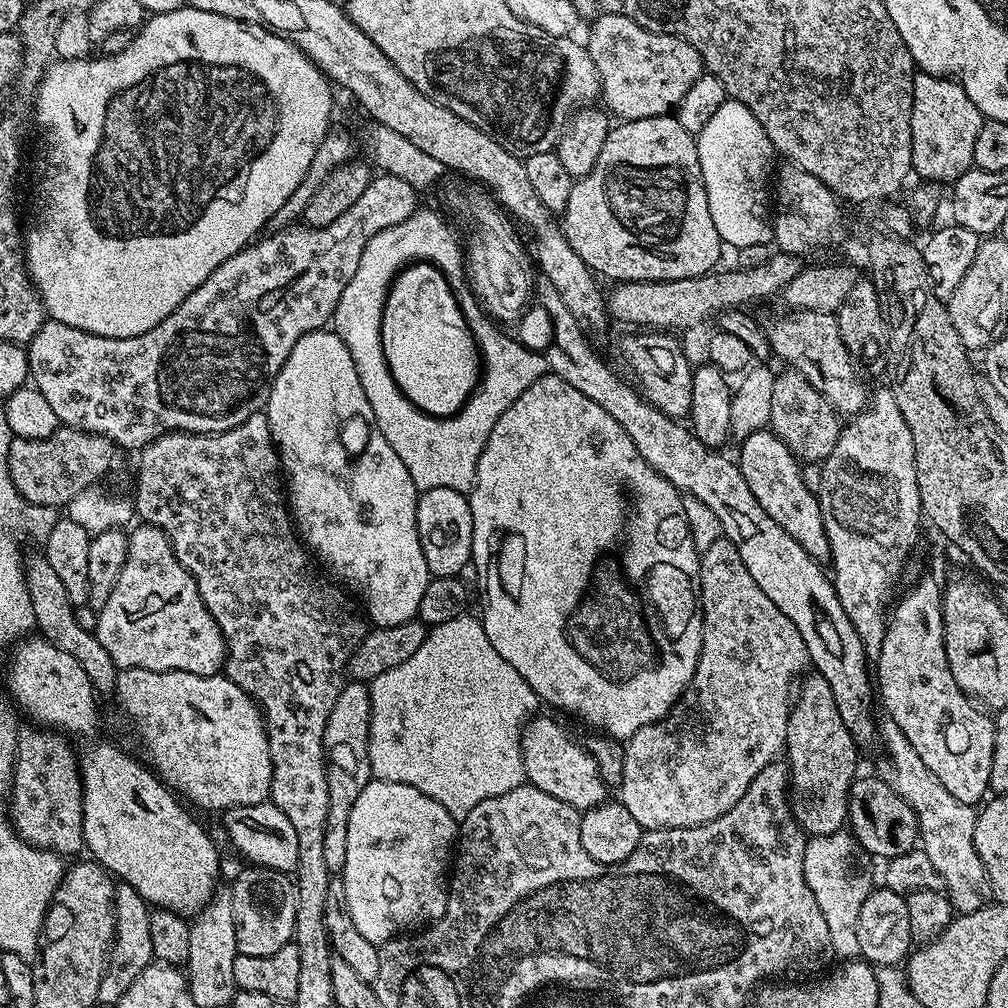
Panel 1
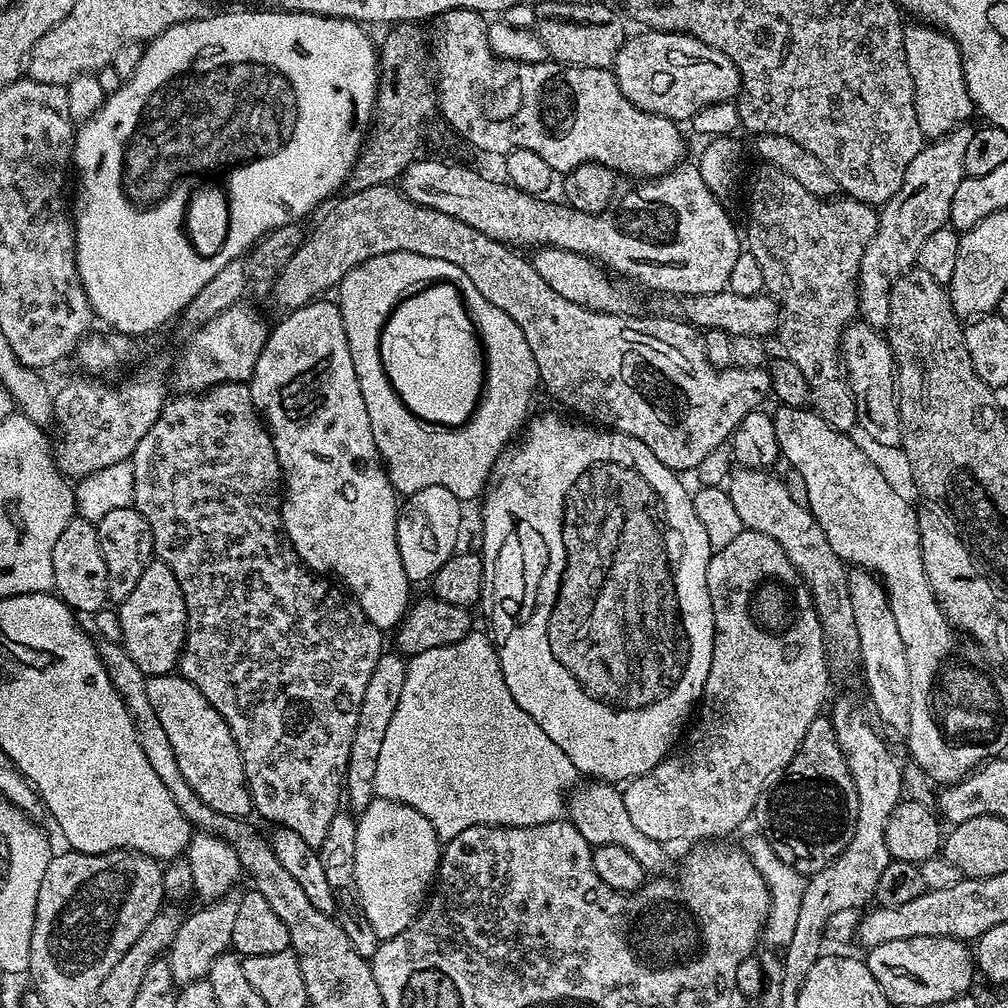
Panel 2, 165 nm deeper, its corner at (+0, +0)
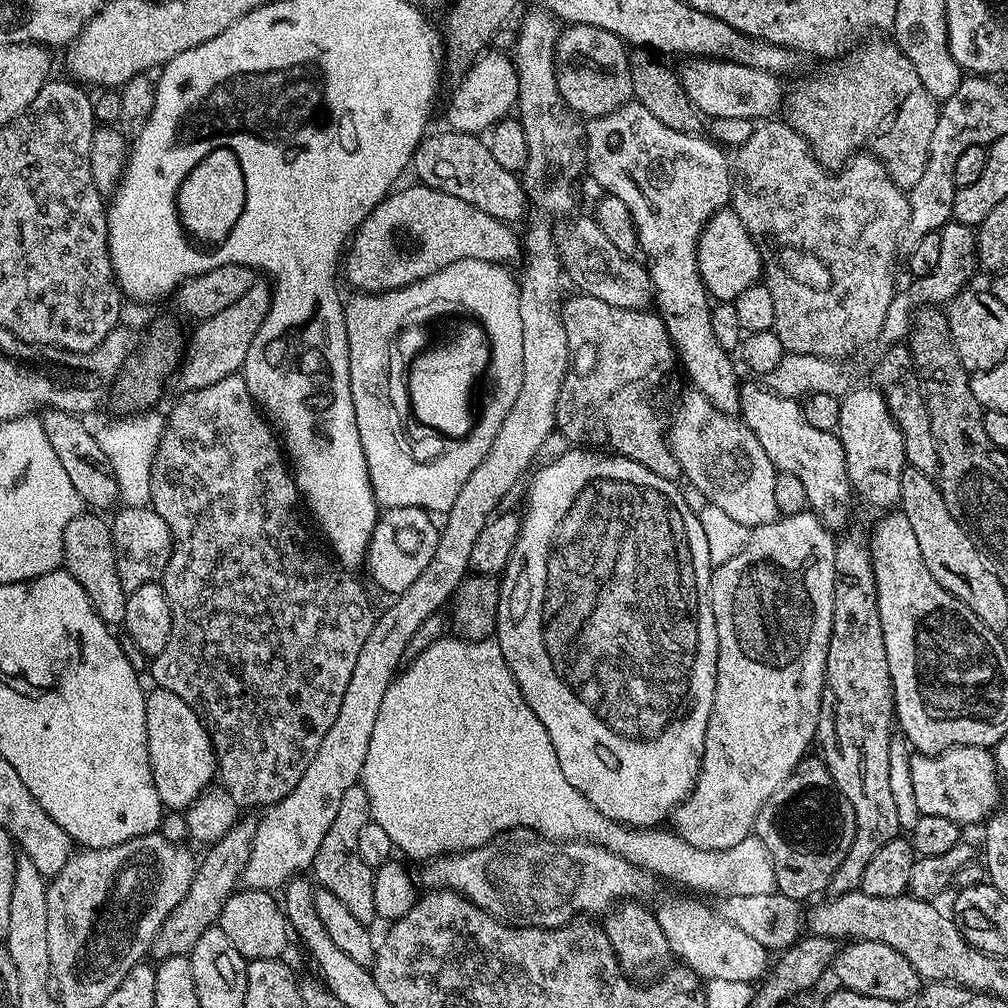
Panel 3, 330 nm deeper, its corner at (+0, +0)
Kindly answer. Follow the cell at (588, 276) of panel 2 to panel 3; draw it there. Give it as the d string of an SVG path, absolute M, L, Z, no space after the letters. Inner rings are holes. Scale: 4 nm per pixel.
M413 182L409 188L399 188L389 192L384 201L360 223L347 245L342 260L342 276L361 293L379 294L405 288L459 260L481 260L512 266L516 259L516 263L521 259L522 240L518 232L516 236L516 228L511 223L491 217L453 194L443 193L419 182Z

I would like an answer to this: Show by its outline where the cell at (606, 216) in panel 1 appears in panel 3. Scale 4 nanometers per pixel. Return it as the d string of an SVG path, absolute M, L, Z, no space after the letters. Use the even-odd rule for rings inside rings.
M731 207L720 209L705 224L700 235L700 246L696 253L698 270L709 297L720 302L733 302L748 287L754 287L761 279L764 259L755 242L750 238L742 218Z

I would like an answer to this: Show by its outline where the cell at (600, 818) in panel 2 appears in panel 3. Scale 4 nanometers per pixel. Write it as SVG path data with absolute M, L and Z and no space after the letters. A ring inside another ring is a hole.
M678 898L668 900L655 909L656 921L666 935L669 951L685 963L689 971L705 981L729 979L754 984L761 981L770 968L769 949L743 933L738 926L726 922L709 905Z

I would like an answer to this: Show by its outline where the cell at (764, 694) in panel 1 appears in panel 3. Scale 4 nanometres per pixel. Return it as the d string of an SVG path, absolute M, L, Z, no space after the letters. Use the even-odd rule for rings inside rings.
M805 510L793 516L780 516L774 522L763 524L751 529L748 533L746 546L730 558L730 562L715 565L712 581L708 587L710 602L714 610L714 622L718 630L718 662L716 663L716 689L714 702L710 710L710 722L706 722L704 735L704 753L700 759L700 773L696 779L696 787L682 801L670 817L671 827L680 836L698 850L714 851L729 850L737 846L747 836L753 835L758 818L758 810L790 778L792 771L800 765L800 761L809 755L808 747L813 747L818 726L818 710L822 706L822 690L826 674L826 654L830 646L830 630L834 622L834 554L838 540L833 529L826 527L815 512Z

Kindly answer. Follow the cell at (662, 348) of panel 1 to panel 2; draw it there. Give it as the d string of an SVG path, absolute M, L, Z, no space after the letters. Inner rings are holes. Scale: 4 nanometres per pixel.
M392 184L370 186L366 190L341 195L336 202L317 222L316 229L305 235L294 258L290 258L290 262L286 262L286 266L276 273L275 280L271 281L272 300L281 308L281 313L298 310L328 294L331 288L333 291L343 282L346 274L350 274L350 270L378 254L410 252L454 262L454 266L466 270L466 278L474 282L477 290L482 290L486 300L494 302L498 310L510 314L510 318L518 322L522 334L526 334L530 354L534 354L540 384L561 404L561 409L569 408L564 410L577 412L572 414L585 421L595 422L630 438L638 438L638 442L650 446L658 462L677 474L684 474L687 468L699 469L706 454L725 443L742 418L757 411L763 405L760 403L772 396L772 374L767 367L715 368L710 358L706 358L701 329L692 327L680 318L671 320L668 316L645 314L619 316L578 306L578 302L570 302L562 298L562 294L550 290L550 286L546 286L545 280L538 275L538 270L534 270L531 259L515 247L494 238L486 238L482 230L474 230L474 226L466 226L466 222L458 222L458 218L442 214L442 210L430 210L415 204L399 187Z

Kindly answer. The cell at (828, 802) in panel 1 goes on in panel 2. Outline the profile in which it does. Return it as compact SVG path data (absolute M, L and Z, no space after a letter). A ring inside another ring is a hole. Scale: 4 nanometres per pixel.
M827 715L816 716L810 722L810 730L806 730L806 738L802 738L802 746L798 746L780 782L776 788L780 800L765 799L759 809L764 827L760 828L773 850L779 854L788 851L797 872L810 877L846 850L858 822L858 790Z

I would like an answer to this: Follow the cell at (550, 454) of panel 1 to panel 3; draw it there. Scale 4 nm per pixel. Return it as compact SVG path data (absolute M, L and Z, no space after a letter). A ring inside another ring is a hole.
M572 446L567 450L569 452L562 453L553 464L535 469L535 472L537 471L536 477L533 478L532 485L528 488L528 509L522 512L520 533L516 539L514 550L510 554L510 562L504 567L503 573L499 577L498 622L494 638L502 650L502 658L506 658L506 666L510 666L510 674L514 674L514 682L518 682L520 692L526 698L530 710L534 710L534 714L538 714L538 722L542 722L542 726L546 726L546 734L550 734L550 742L554 742L554 754L558 754L558 766L562 766L562 774L566 774L570 786L574 786L574 790L581 792L598 810L602 810L602 814L606 814L606 818L619 824L627 824L629 828L654 828L663 825L676 811L679 804L691 794L692 789L696 787L696 779L700 773L706 722L710 722L710 710L714 702L716 663L718 662L718 630L714 622L714 610L708 593L714 565L710 562L710 550L706 546L706 533L702 530L699 515L692 512L690 506L686 506L683 491L673 481L658 478L658 474L654 474L654 470L646 470L646 466L642 466L625 456L609 454L604 450L585 450L580 446Z

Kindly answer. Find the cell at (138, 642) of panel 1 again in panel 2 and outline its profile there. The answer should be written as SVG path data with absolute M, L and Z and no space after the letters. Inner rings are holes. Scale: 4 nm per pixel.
M153 559L142 570L138 586L118 605L121 618L121 638L130 658L142 670L145 676L169 675L180 663L180 651L184 648L184 639L188 633L188 611L178 586L178 578L162 561Z

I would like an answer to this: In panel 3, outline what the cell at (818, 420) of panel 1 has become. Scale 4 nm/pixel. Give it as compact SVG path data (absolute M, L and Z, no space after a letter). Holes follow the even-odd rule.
M768 118L757 123L752 129L747 142L735 149L734 159L730 164L732 170L732 211L742 218L742 226L750 234L750 238L758 246L760 257L764 259L763 279L772 298L774 298L774 336L782 342L785 352L798 354L814 354L815 356L830 356L833 358L852 358L855 352L863 350L867 344L877 343L880 340L882 322L886 322L886 310L890 310L890 302L895 298L898 285L892 271L896 268L896 247L900 244L900 236L905 235L908 219L910 218L910 202L908 192L899 188L890 178L884 168L884 163L877 156L871 154L857 154L839 170L829 170L821 166L814 158L806 138L798 134L783 119Z

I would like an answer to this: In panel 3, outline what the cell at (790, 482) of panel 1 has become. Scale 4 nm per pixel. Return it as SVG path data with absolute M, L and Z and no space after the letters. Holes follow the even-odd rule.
M637 102L622 105L605 116L589 119L586 124L586 147L588 150L587 175L596 179L596 184L607 195L622 198L626 210L634 218L639 247L648 255L646 267L654 304L664 319L668 336L678 353L682 372L692 379L691 387L706 394L718 410L731 416L740 410L741 377L736 377L733 357L714 338L714 326L710 326L712 304L705 288L696 253L700 246L700 235L705 224L720 209L729 207L732 199L732 170L725 149L704 134L682 133L664 126L645 106Z

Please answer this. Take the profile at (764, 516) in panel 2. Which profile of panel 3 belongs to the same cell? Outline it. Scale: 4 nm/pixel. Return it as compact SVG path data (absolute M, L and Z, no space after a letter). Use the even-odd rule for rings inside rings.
M688 390L672 416L672 424L670 420L667 425L666 439L669 450L678 462L683 479L698 486L698 490L706 494L708 503L730 514L730 518L735 518L738 522L742 522L742 526L751 530L774 522L780 516L778 506L774 503L774 478L777 470L770 462L770 458L766 458L762 442L754 438L754 430L747 428L739 415L726 414L715 408L710 398L706 398L706 394Z

